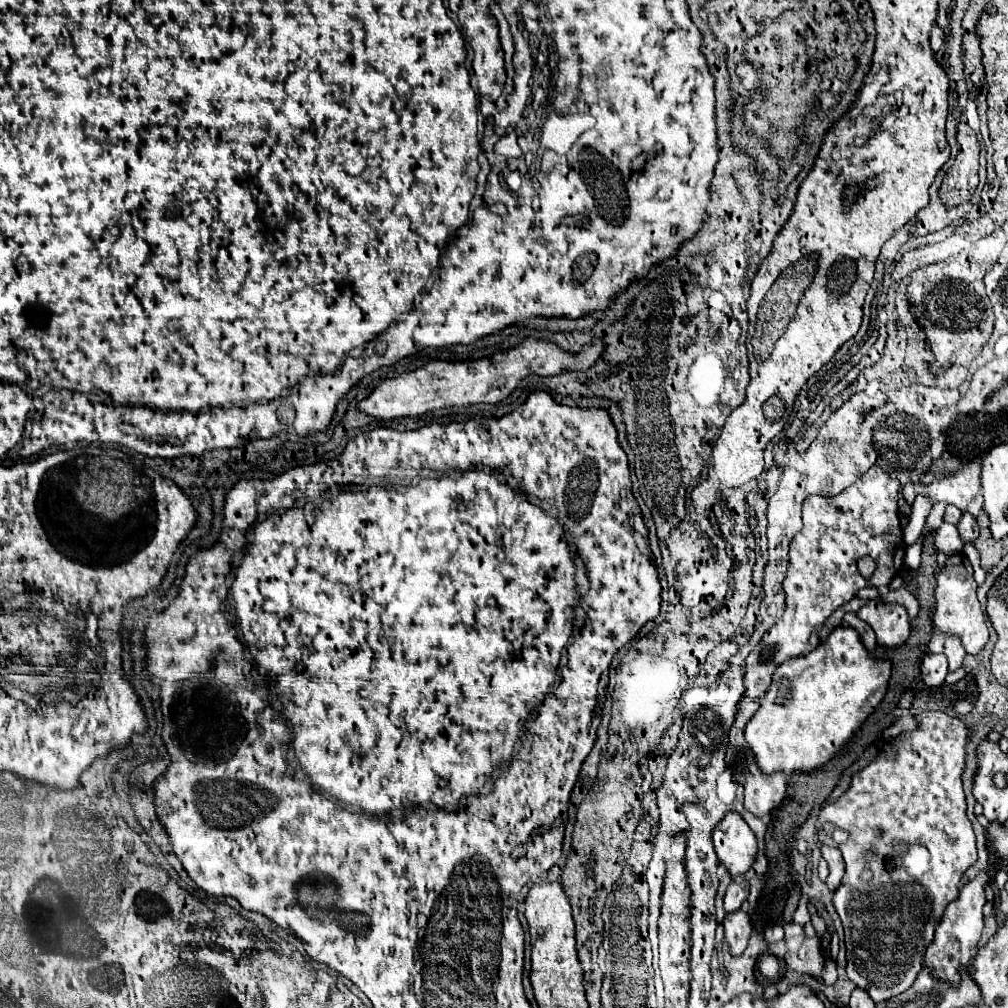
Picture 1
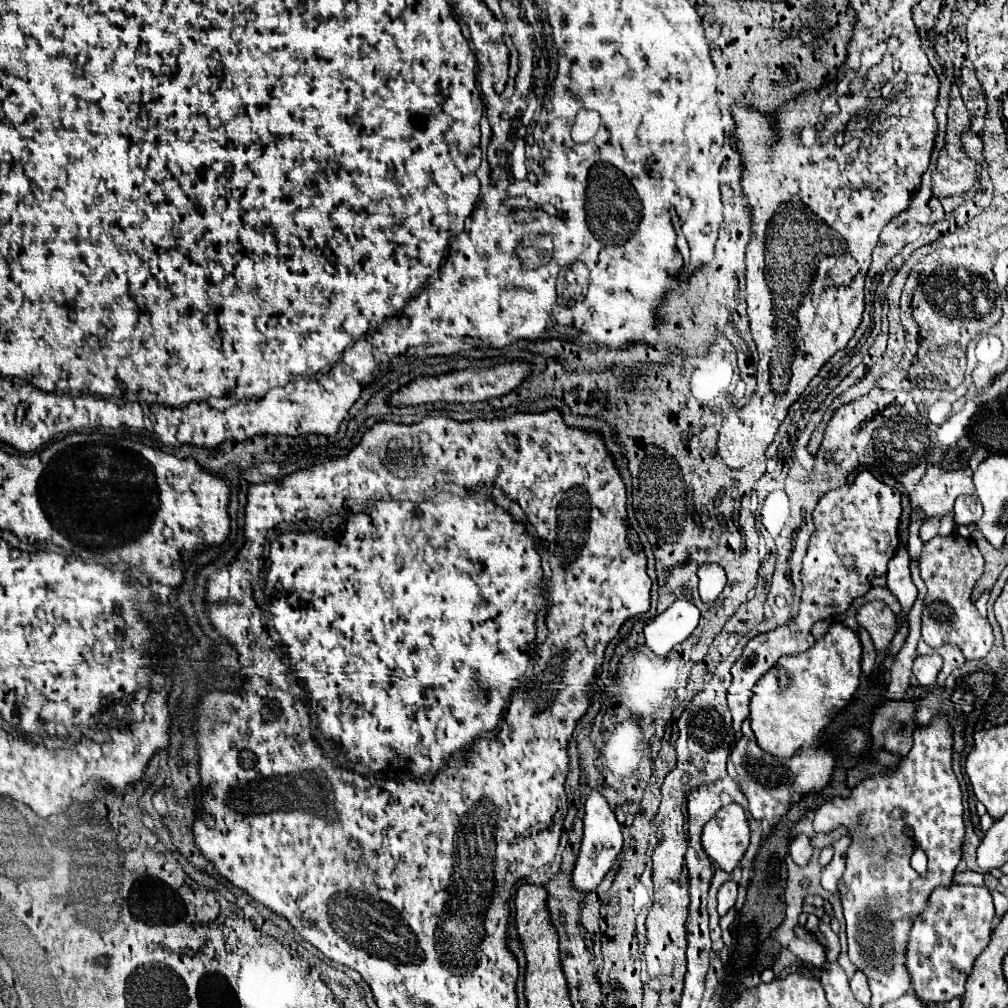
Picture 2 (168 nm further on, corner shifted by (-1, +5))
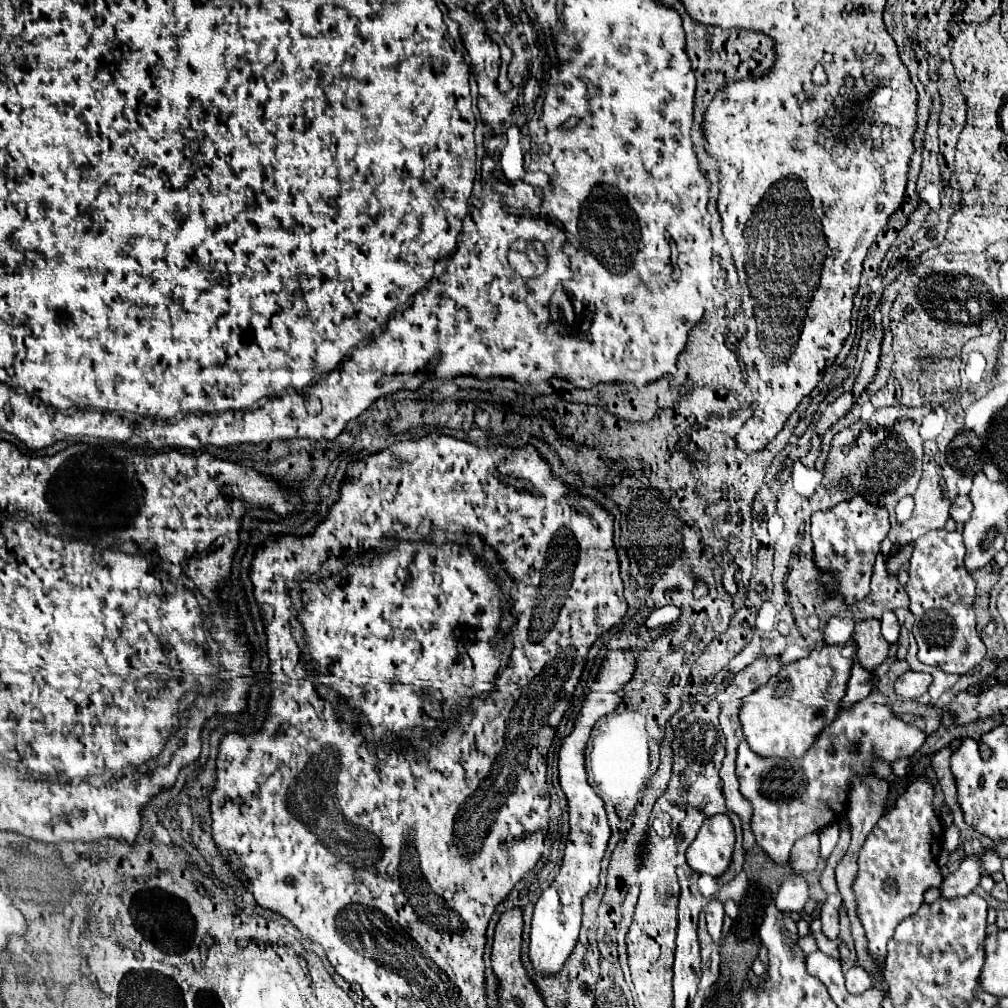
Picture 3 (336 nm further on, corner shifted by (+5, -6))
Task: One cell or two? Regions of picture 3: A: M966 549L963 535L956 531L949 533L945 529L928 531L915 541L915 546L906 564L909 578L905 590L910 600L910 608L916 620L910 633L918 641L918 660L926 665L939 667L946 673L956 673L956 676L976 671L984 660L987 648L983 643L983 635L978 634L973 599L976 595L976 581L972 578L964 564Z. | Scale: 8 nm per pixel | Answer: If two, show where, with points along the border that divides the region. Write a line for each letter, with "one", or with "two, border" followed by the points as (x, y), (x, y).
A: one

